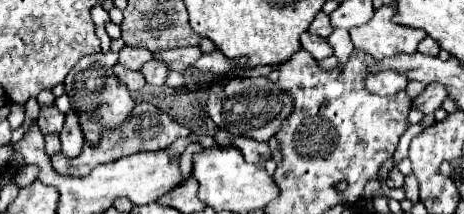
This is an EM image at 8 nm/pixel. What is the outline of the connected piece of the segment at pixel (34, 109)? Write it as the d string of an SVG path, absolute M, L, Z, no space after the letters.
M35 97L30 98L25 104L25 120L22 124L25 130L25 133L28 132L32 122L38 118L40 112L40 106Z

